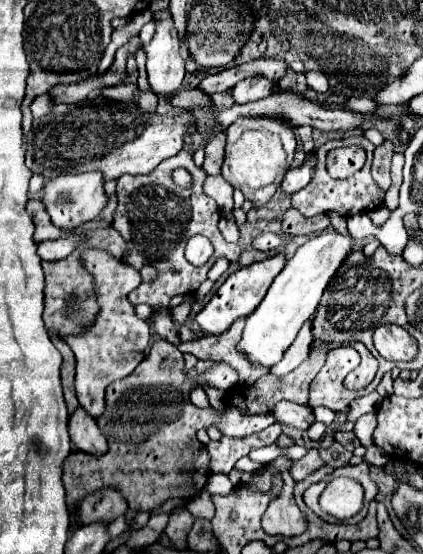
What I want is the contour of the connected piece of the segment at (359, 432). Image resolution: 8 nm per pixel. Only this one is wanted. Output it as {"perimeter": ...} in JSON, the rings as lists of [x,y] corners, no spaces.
{"perimeter":[[[373,414],[361,416],[361,418],[357,420],[357,424],[355,424],[355,430],[353,430],[353,432],[355,432],[355,436],[359,438],[359,442],[361,442],[365,448],[373,446],[371,434],[373,434],[373,430],[375,430],[375,424],[377,424],[377,420],[375,420]]]}

